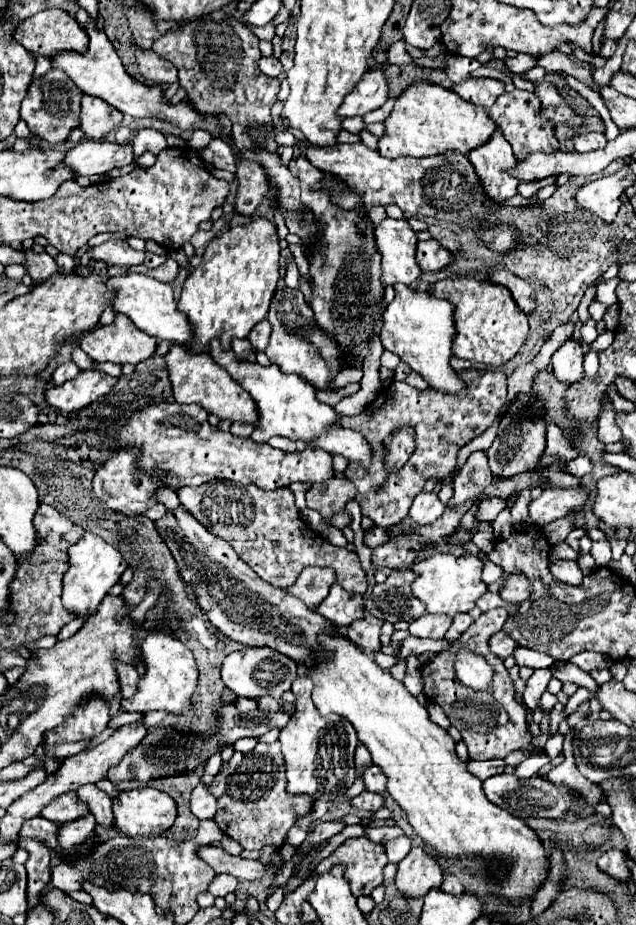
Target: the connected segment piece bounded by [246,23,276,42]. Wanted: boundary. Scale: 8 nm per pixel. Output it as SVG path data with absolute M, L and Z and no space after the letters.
M269 23L263 27L255 27L246 25L253 34L255 34L260 40L271 42L276 34L276 25Z

